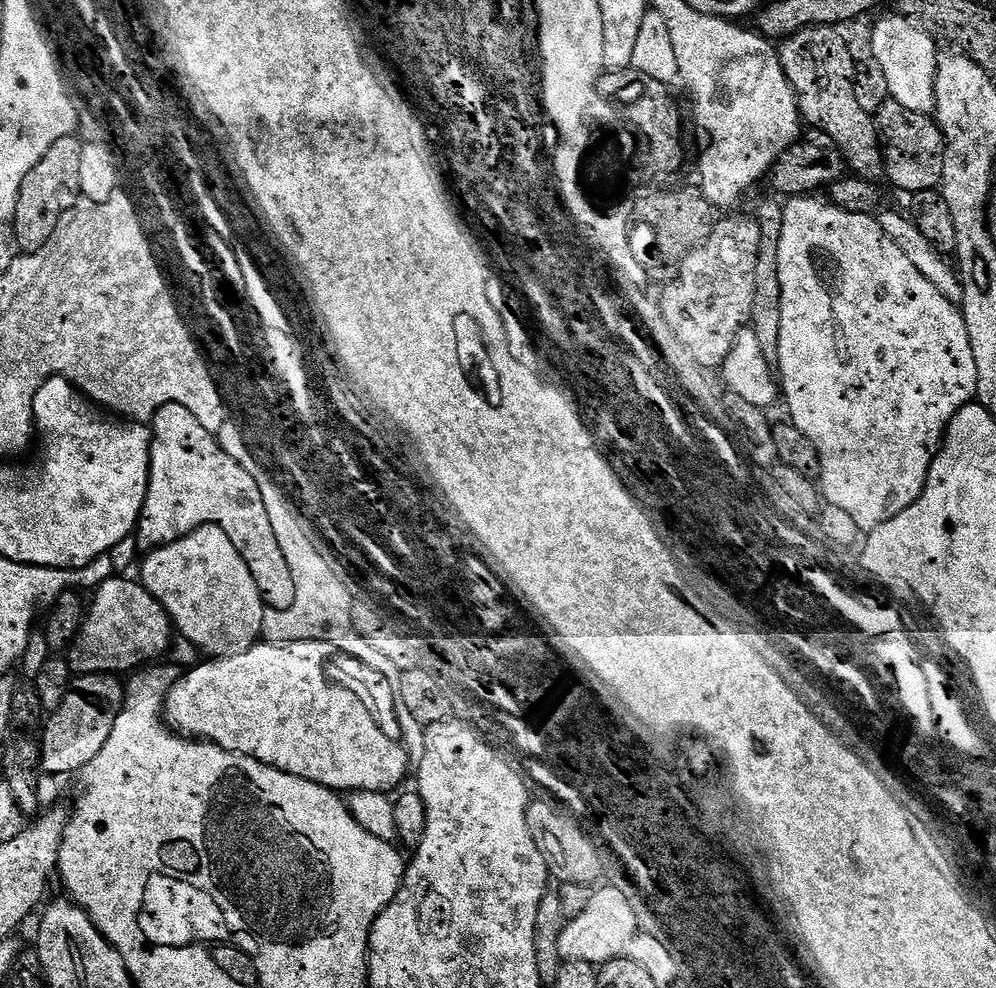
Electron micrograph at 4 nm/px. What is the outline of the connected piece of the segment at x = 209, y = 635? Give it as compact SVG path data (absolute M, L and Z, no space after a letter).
M201 524L189 536L163 544L161 548L153 548L147 553L144 565L140 568L139 579L144 588L168 611L177 633L180 632L208 658L233 656L250 650L253 644L261 639L264 630L264 613L266 605L260 597L258 582L254 582L254 574L250 574L250 566L234 550L234 542L226 538L217 524Z

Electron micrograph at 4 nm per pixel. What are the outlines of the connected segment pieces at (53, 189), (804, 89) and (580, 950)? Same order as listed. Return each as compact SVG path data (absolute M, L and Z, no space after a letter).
M75 135L58 138L58 142L54 142L54 146L46 150L46 154L42 154L42 162L38 162L38 166L34 166L30 174L26 174L26 182L22 182L14 217L14 227L21 253L33 252L46 246L62 214L66 214L66 210L73 208L80 196L78 169L82 166L84 144L76 139Z
M837 27L803 28L779 45L782 70L790 82L805 125L830 134L843 154L847 169L868 183L879 183L884 175L883 153L878 145L875 117L859 105L854 91L857 59Z
M619 886L596 890L590 900L590 906L582 914L565 923L558 938L558 950L561 961L581 960L597 966L608 960L623 957L630 942L638 934L634 908L627 901L626 894Z

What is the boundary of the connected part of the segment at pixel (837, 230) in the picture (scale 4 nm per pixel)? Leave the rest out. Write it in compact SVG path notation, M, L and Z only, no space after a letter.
M807 195L807 196L798 196L798 197L795 197L795 198L792 198L792 199L789 199L789 200L788 200L788 201L787 201L787 203L785 203L785 204L784 204L784 205L783 205L783 210L784 210L784 217L783 217L783 218L782 218L782 230L781 230L781 231L780 231L780 241L779 241L779 242L778 242L778 282L782 282L782 324L781 324L781 326L780 326L780 333L779 333L779 334L778 334L778 384L779 384L779 387L780 387L780 388L781 388L781 389L782 389L782 400L785 400L785 402L786 402L786 403L788 403L788 412L789 412L789 414L790 414L790 415L792 415L792 416L789 416L789 417L790 417L790 422L791 422L791 423L792 423L792 424L793 424L793 426L794 426L794 427L796 427L796 428L797 428L797 429L798 429L798 430L802 430L802 434L806 434L806 438L810 438L810 442L811 442L811 443L812 443L812 445L813 445L813 446L815 446L815 448L816 448L816 453L817 453L817 454L818 454L818 455L820 455L820 471L819 471L819 473L818 473L818 484L819 484L819 487L820 487L820 488L821 488L821 489L822 489L822 496L823 496L823 499L824 499L824 500L825 500L825 501L827 501L827 503L828 503L828 504L829 504L829 505L832 505L832 506L834 506L834 507L838 507L838 508L839 508L839 509L841 509L841 510L842 510L842 511L843 511L843 512L845 512L845 513L847 513L847 514L850 514L850 517L852 517L852 518L854 518L854 522L856 522L856 523L857 523L857 526L858 526L858 528L859 528L859 529L860 529L860 530L871 530L871 529L874 529L874 528L877 528L877 526L878 526L878 525L879 525L879 524L881 524L881 523L882 523L882 522L886 522L886 521L887 521L887 520L889 520L889 519L890 519L890 518L894 518L894 517L895 517L895 516L897 516L897 515L898 515L898 514L902 514L902 510L906 510L906 509L907 509L907 508L909 508L909 507L910 507L910 506L911 506L911 505L912 505L912 504L913 504L913 502L915 502L915 501L916 501L916 500L917 500L917 498L918 498L918 497L919 497L919 496L920 496L920 495L921 495L921 494L922 494L922 490L923 490L923 489L924 489L924 487L925 487L925 486L926 486L926 478L927 478L927 477L928 477L928 471L929 471L929 470L930 470L930 466L931 466L931 465L932 465L932 459L933 459L933 458L934 458L934 457L936 457L936 454L937 454L937 452L939 452L939 451L940 451L940 446L941 446L941 443L942 443L942 441L943 441L943 439L944 439L944 433L945 433L945 432L947 432L947 430L948 430L948 424L949 424L949 423L950 423L950 421L951 421L951 420L952 420L952 419L953 419L953 418L954 418L954 414L958 414L958 410L962 410L962 406L966 406L966 405L967 405L967 404L970 404L970 403L973 403L973 401L975 401L975 400L976 400L976 387L977 387L977 386L978 386L978 369L977 369L977 368L976 368L976 367L974 367L974 350L970 350L970 334L966 334L966 322L965 322L965 321L964 321L964 313L963 313L963 312L961 312L961 311L960 311L960 309L959 309L959 307L957 307L957 305L955 305L955 304L951 304L951 303L950 303L950 302L949 302L949 301L947 301L947 300L946 300L946 298L944 298L944 297L943 297L943 296L942 296L942 294L940 294L940 293L939 293L939 292L938 292L938 290L936 290L936 289L935 289L935 287L934 287L934 286L933 286L933 285L932 285L932 284L931 284L931 282L929 282L929 281L928 281L928 280L927 280L927 279L926 279L926 278L924 278L924 277L923 277L923 276L922 276L922 274L920 274L920 273L919 273L919 272L918 272L918 269L917 269L917 267L915 267L915 266L914 266L914 265L913 265L913 263L911 263L911 262L910 262L910 260L909 260L909 259L908 259L908 258L906 258L906 255L904 255L904 254L902 254L902 250L900 250L900 249L899 249L899 248L898 248L898 246L896 246L896 245L895 245L895 244L894 244L894 242L893 242L893 241L892 241L892 240L891 240L891 239L890 239L890 238L888 238L888 237L887 237L887 234L885 234L885 233L884 233L884 232L883 232L883 230L882 230L882 227L880 227L880 225L879 225L879 222L878 222L878 220L877 220L877 217L876 217L876 216L875 216L875 215L871 215L871 216L867 216L867 215L866 215L866 214L854 214L854 213L853 213L853 212L847 212L847 211L846 211L846 210L842 210L842 209L841 209L841 208L840 208L840 207L838 207L838 206L837 206L837 204L833 204L833 203L831 203L831 202L829 202L829 201L828 201L828 200L827 200L827 199L824 199L824 200L825 200L825 201L824 201L824 200L816 200L816 199L820 199L820 198L813 198L813 197L812 197L812 196L811 196L811 195Z

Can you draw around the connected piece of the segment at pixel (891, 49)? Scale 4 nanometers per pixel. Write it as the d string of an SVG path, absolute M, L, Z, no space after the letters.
M899 14L882 17L872 28L870 56L878 62L878 66L882 66L882 71L886 74L888 95L900 106L906 106L906 110L914 110L914 114L932 116L936 111L936 45L937 41L931 33L909 17Z

